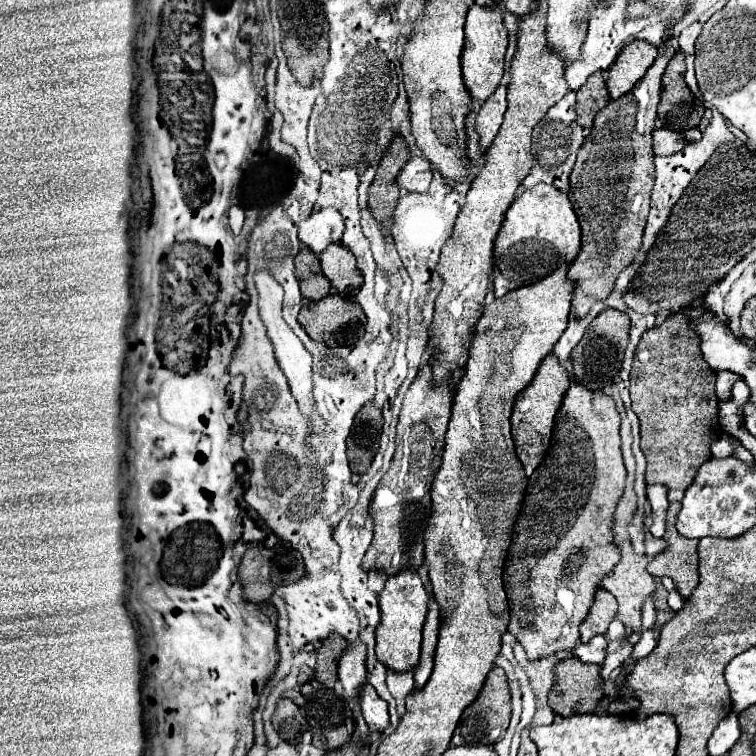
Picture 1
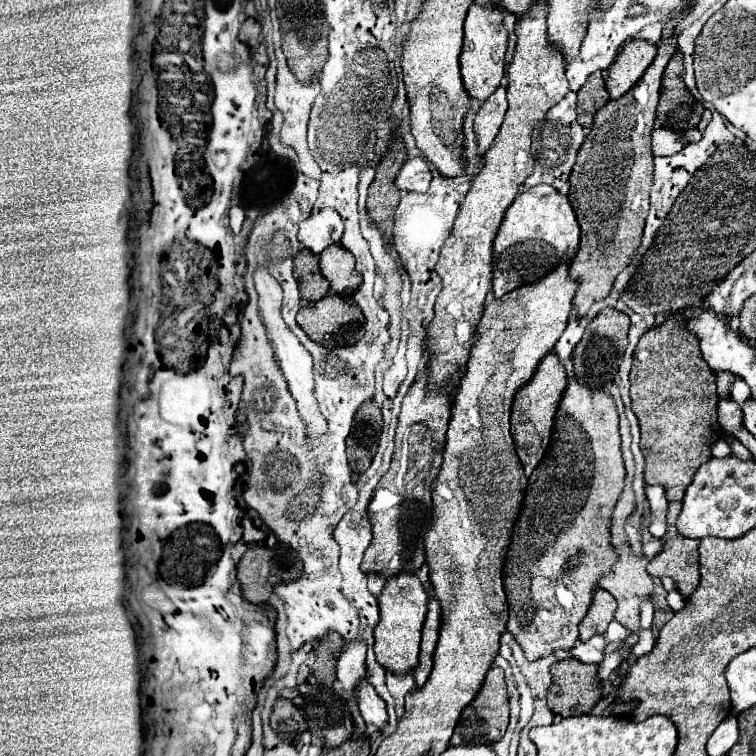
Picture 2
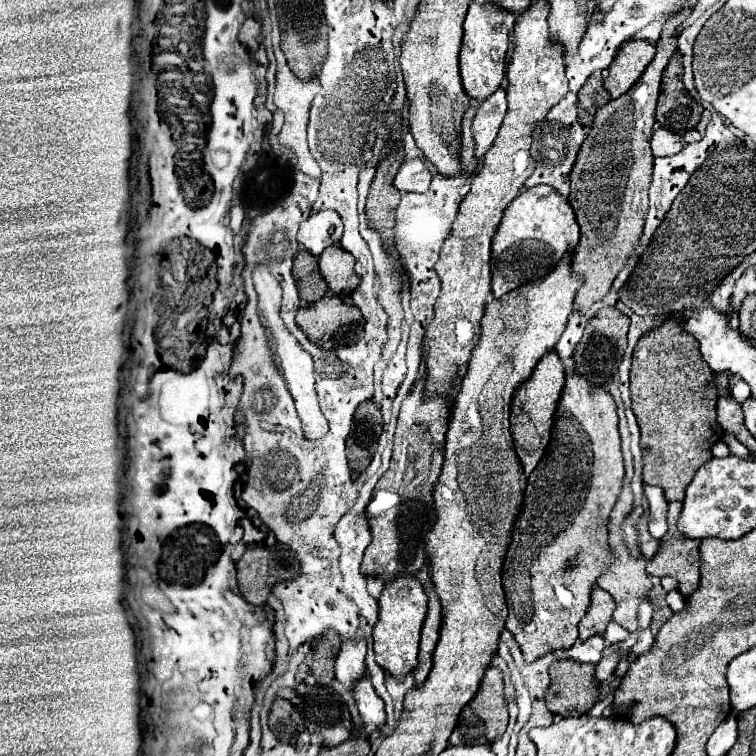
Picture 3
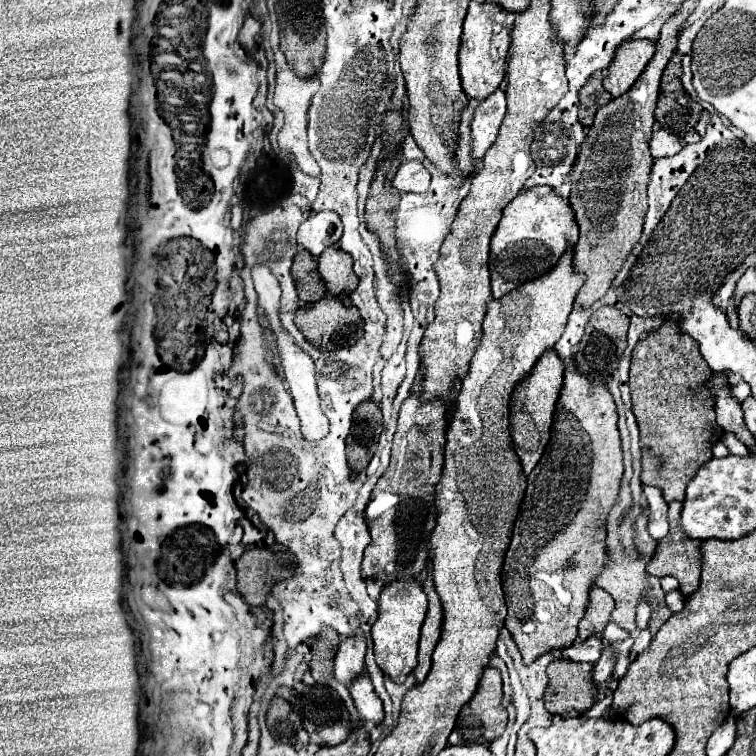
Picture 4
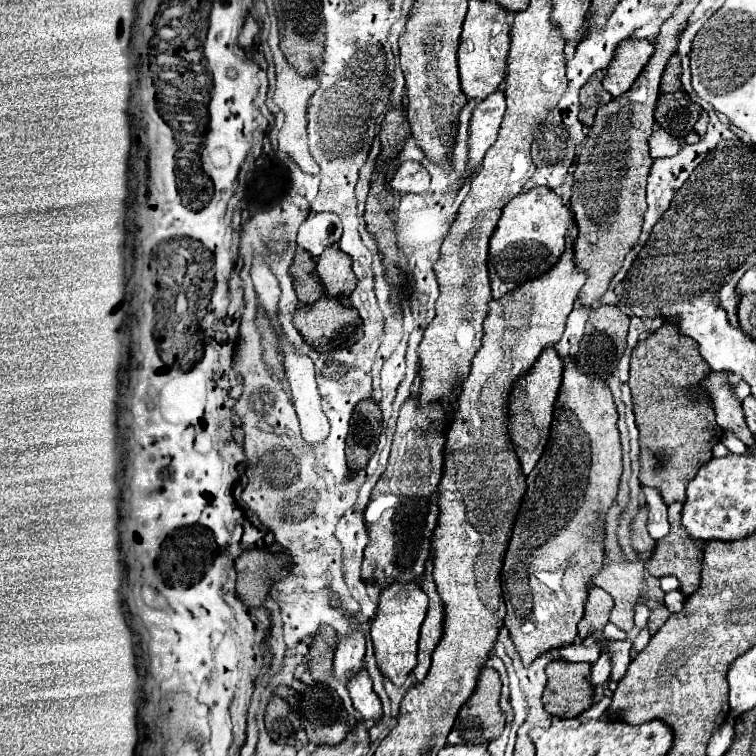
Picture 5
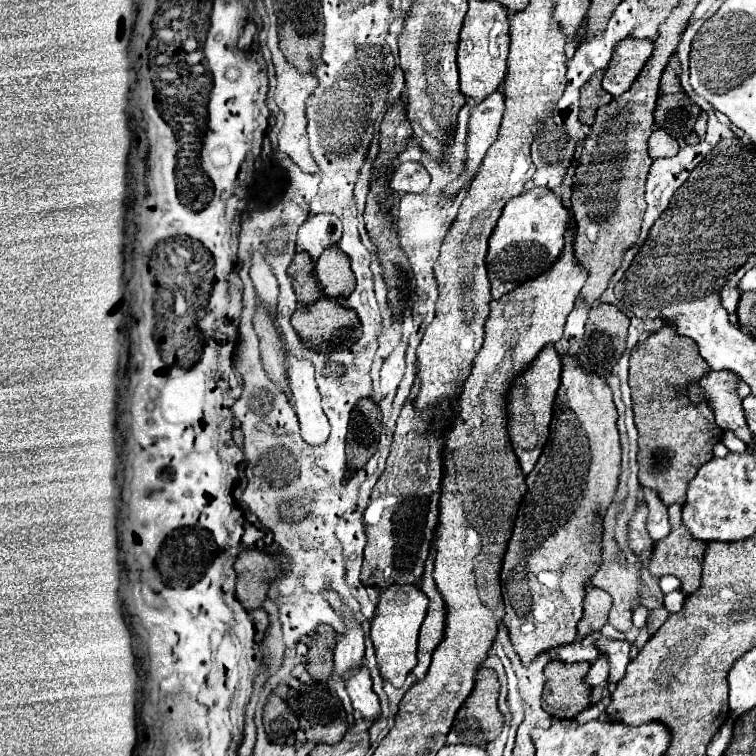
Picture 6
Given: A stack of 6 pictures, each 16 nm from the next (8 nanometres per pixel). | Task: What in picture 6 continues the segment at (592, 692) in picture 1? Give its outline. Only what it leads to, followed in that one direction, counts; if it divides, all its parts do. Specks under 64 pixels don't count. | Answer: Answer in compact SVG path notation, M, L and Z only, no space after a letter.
M552 660L544 668L546 686L542 692L542 706L550 716L576 718L584 708L592 706L592 688L588 688L584 680L588 668L588 662L564 664L558 660Z

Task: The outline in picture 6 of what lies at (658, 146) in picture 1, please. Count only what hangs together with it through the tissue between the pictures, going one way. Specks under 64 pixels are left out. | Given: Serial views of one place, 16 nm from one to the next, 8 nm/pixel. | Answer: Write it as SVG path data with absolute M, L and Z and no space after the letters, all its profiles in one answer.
M662 128L652 132L650 140L648 140L648 152L650 156L656 160L656 158L668 158L668 156L674 156L678 154L680 146L678 146L678 140L672 138L670 134L666 134Z

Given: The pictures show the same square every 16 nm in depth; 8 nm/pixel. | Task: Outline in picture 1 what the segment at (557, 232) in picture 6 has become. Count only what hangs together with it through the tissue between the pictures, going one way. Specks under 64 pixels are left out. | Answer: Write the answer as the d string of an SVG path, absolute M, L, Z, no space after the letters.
M538 184L534 188L524 190L506 210L502 228L494 240L494 260L492 260L492 272L494 272L494 294L500 298L508 294L510 290L522 288L524 284L534 284L542 278L546 278L550 272L554 272L560 266L570 266L574 258L580 254L580 224L572 210L572 204L564 192L560 192L554 186Z

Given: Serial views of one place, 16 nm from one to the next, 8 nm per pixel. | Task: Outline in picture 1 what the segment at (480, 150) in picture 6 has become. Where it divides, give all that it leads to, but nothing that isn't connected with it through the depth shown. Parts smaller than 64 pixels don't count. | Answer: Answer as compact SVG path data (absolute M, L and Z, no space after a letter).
M500 84L496 92L482 104L478 118L476 118L476 130L480 132L480 146L486 150L494 136L498 134L498 128L502 124L502 116L506 112L506 86Z

